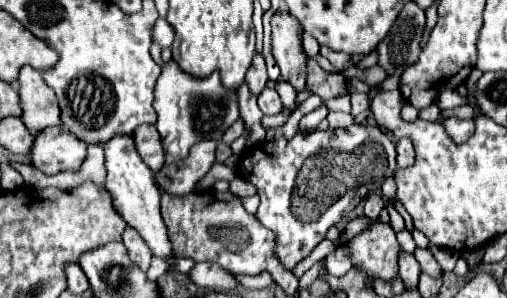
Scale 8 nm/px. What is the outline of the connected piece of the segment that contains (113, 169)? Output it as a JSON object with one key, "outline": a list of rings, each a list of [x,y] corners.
{"outline":[[[116,135],[116,139],[110,139],[108,143],[104,143],[104,153],[106,153],[106,171],[108,171],[106,187],[112,193],[114,207],[126,219],[126,223],[142,235],[142,239],[148,243],[154,257],[174,259],[172,243],[166,235],[166,225],[164,225],[164,219],[160,215],[162,191],[156,183],[152,169],[140,159],[132,137],[130,135]]]}

